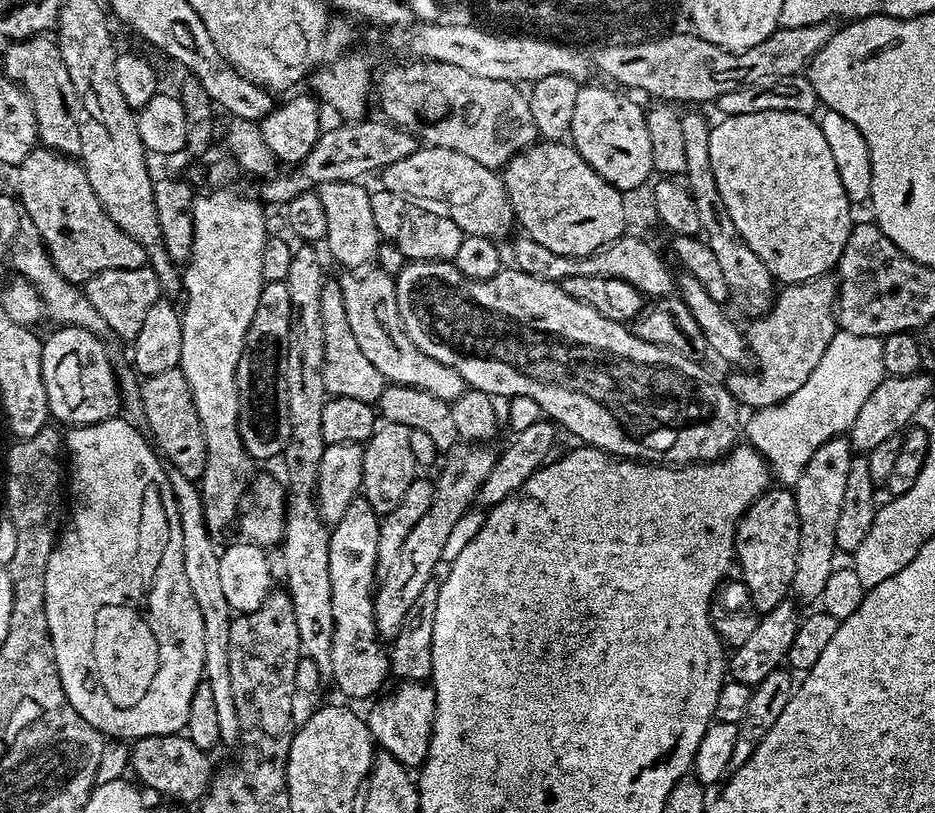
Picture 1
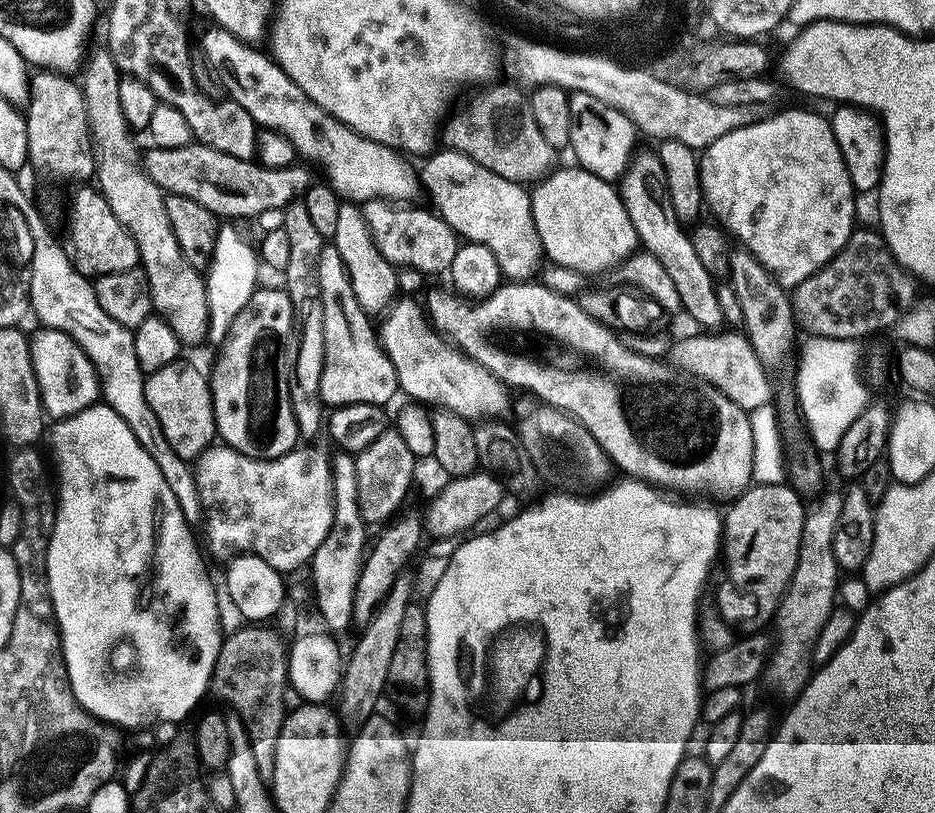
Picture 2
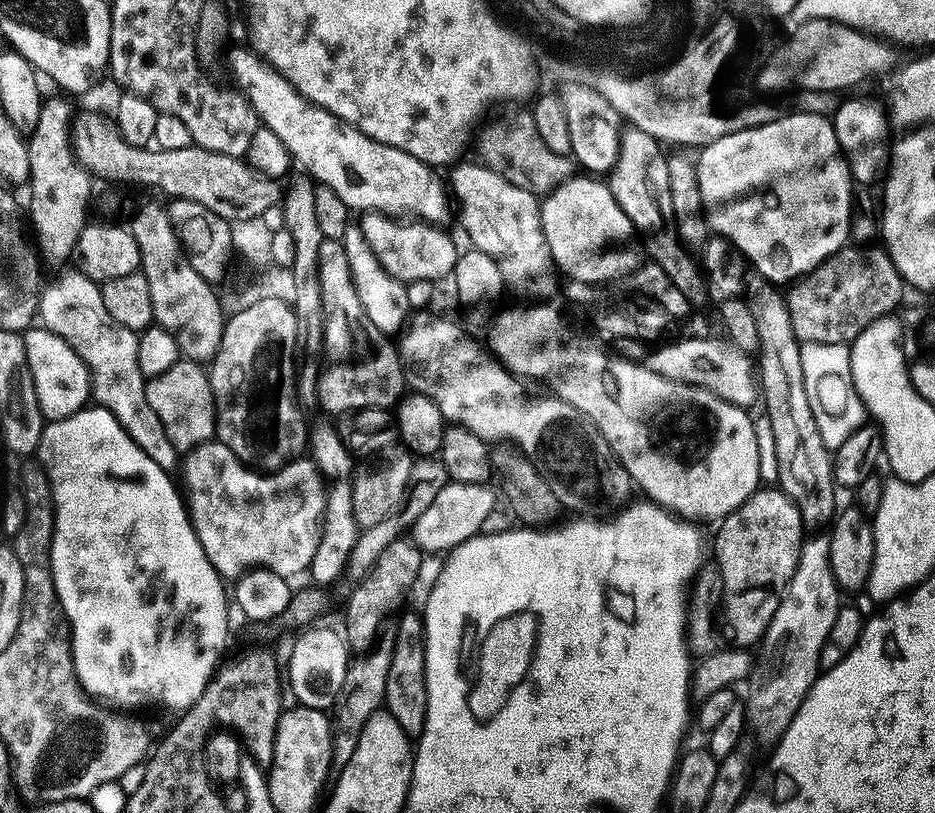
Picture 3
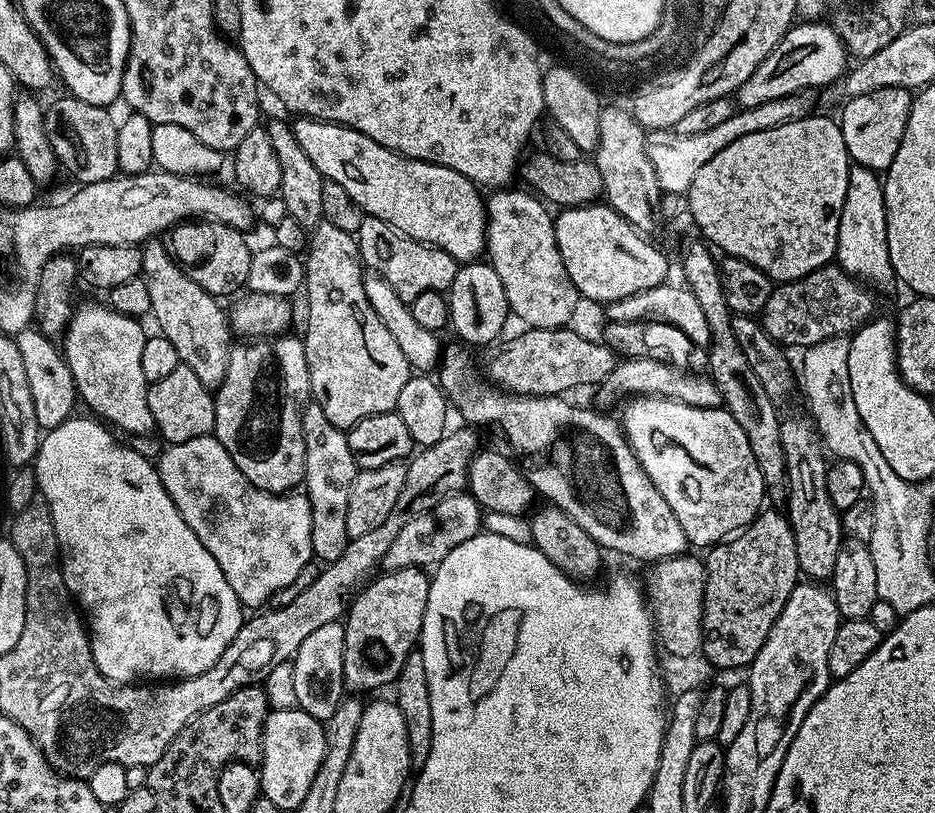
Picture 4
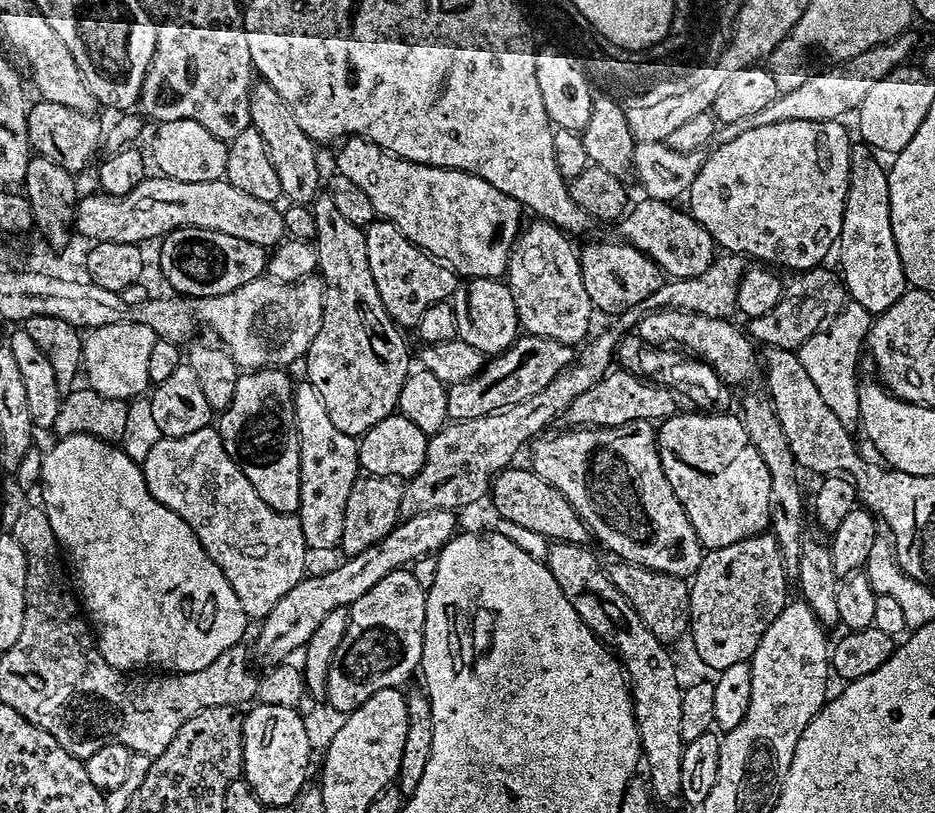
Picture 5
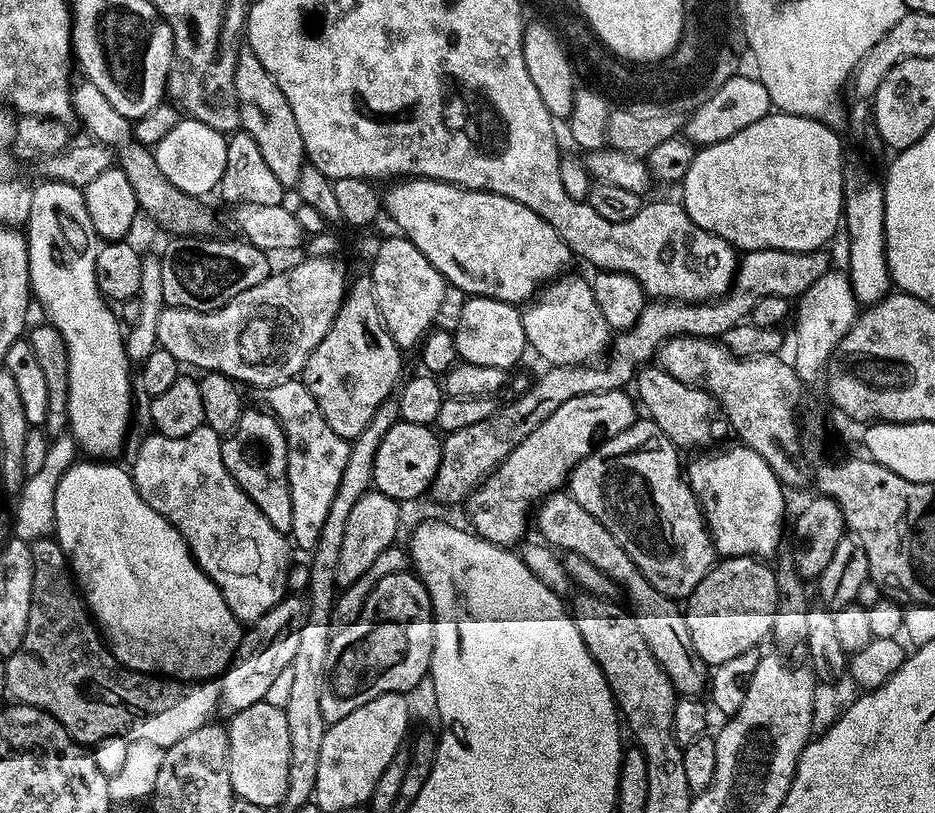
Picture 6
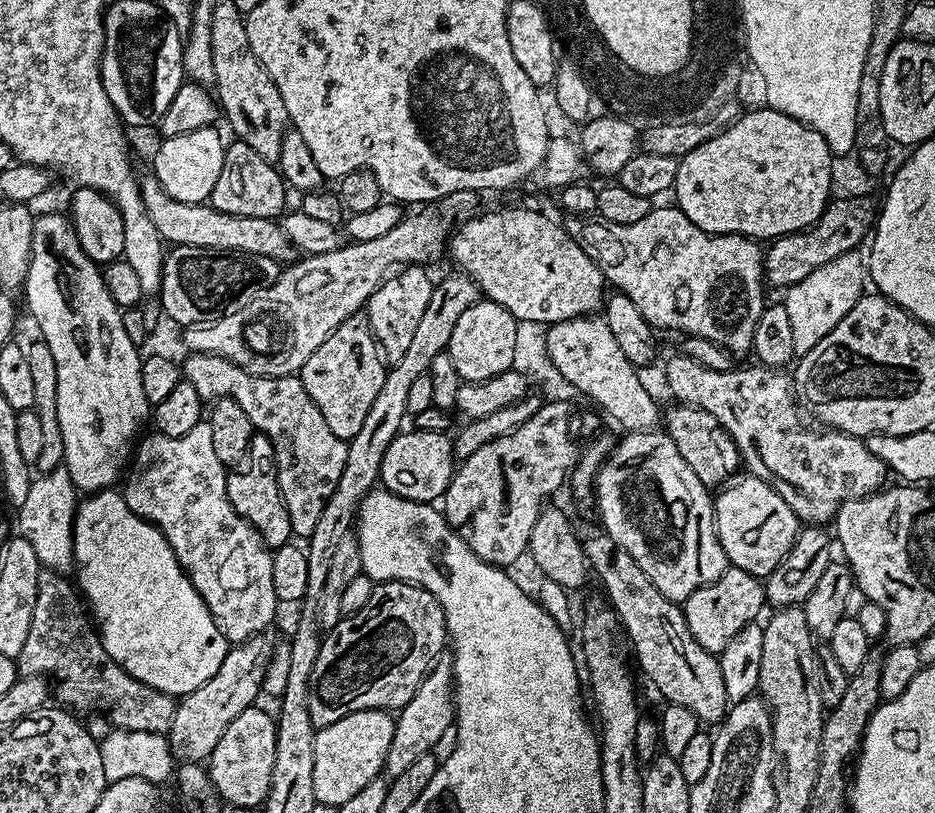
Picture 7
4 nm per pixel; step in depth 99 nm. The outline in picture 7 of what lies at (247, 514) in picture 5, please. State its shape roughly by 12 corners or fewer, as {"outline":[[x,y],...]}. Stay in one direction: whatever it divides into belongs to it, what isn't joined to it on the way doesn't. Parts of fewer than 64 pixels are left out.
{"outline":[[207,422],[135,445],[126,506],[239,646],[276,616],[273,553]]}

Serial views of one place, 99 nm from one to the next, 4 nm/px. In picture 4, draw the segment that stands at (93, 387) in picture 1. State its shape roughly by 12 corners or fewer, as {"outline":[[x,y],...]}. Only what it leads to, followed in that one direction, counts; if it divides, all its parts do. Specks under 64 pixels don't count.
{"outline":[[39,328],[14,336],[34,418],[62,426],[78,404],[63,351]]}

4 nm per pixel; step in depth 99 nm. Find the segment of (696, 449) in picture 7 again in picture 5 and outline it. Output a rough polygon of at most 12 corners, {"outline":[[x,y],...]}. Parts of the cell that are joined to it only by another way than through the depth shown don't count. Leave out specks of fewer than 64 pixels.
{"outline":[[621,337],[616,362],[713,409],[724,390],[703,360]]}

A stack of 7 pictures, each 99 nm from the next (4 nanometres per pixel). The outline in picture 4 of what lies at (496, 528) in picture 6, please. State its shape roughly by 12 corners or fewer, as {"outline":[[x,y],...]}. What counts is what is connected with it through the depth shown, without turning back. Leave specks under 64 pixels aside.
{"outline":[[652,357],[621,359],[600,400],[661,396],[719,408],[711,375]]}

